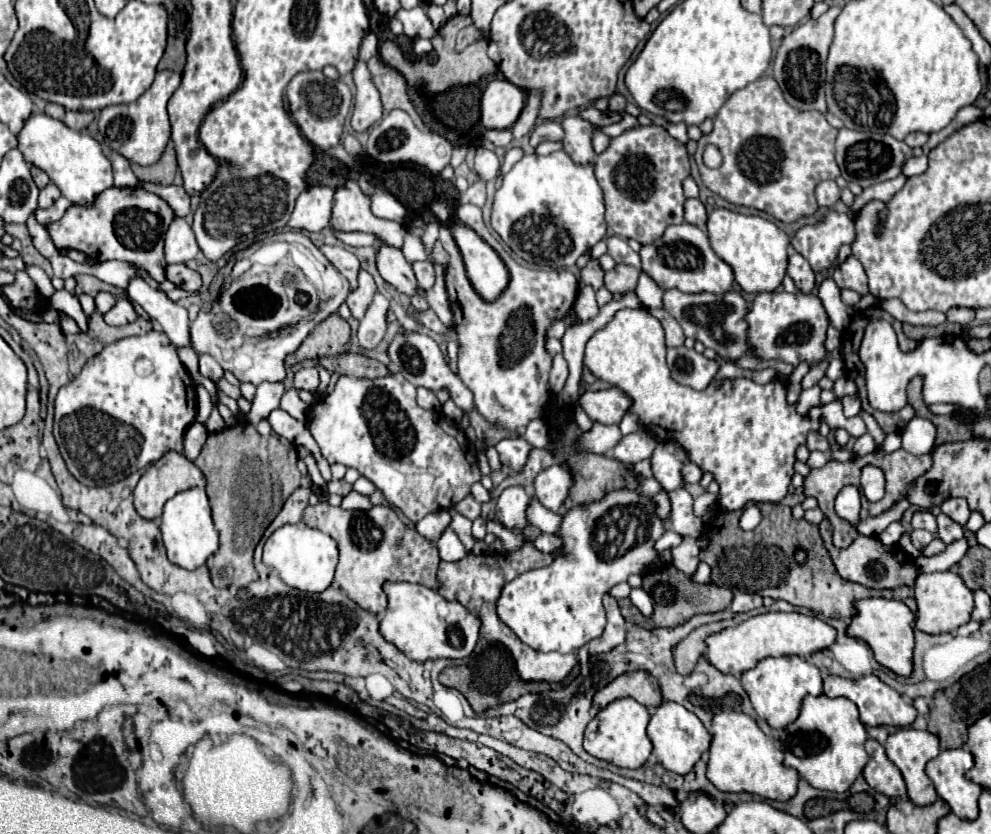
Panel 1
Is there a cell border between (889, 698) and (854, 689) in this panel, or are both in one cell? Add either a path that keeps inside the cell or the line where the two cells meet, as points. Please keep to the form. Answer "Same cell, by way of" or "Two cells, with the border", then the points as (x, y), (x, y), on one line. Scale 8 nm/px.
Same cell, by way of (872, 693)

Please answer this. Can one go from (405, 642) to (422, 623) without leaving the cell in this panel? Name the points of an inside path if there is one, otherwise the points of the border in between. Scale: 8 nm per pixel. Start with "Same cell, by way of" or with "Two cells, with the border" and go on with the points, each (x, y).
Same cell, by way of (412, 635)

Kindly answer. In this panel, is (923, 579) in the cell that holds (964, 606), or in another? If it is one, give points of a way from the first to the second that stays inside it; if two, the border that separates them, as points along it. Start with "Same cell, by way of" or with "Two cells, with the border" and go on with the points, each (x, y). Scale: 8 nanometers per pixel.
Same cell, by way of (941, 595)

